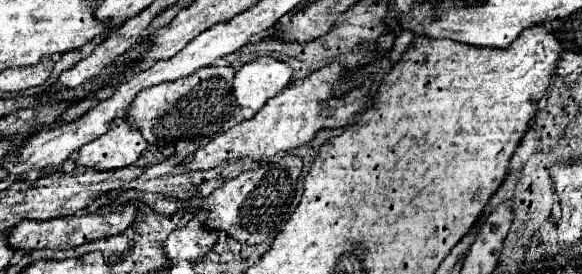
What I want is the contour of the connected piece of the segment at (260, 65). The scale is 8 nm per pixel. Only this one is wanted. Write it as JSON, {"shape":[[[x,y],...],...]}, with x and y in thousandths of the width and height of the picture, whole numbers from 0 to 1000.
{"shape":[[[462,201],[421,230],[400,288],[400,339],[411,391],[431,391],[445,405],[452,376],[473,354],[500,296],[500,245]]]}

